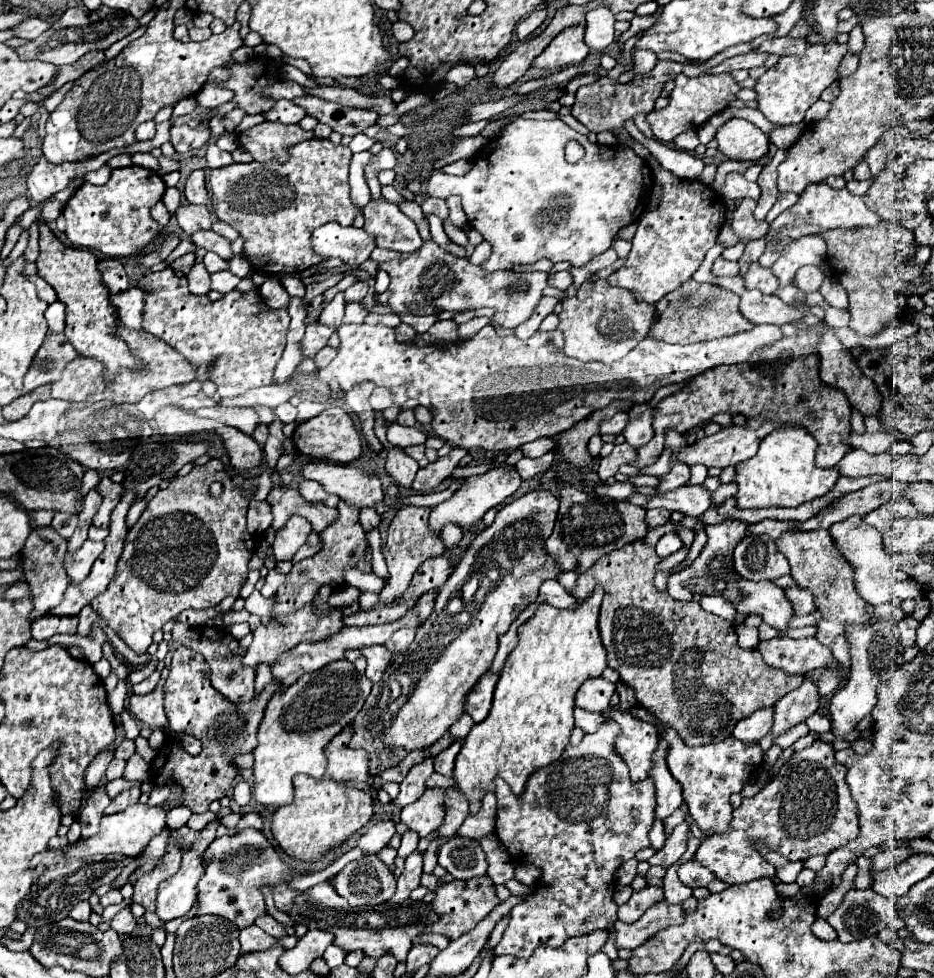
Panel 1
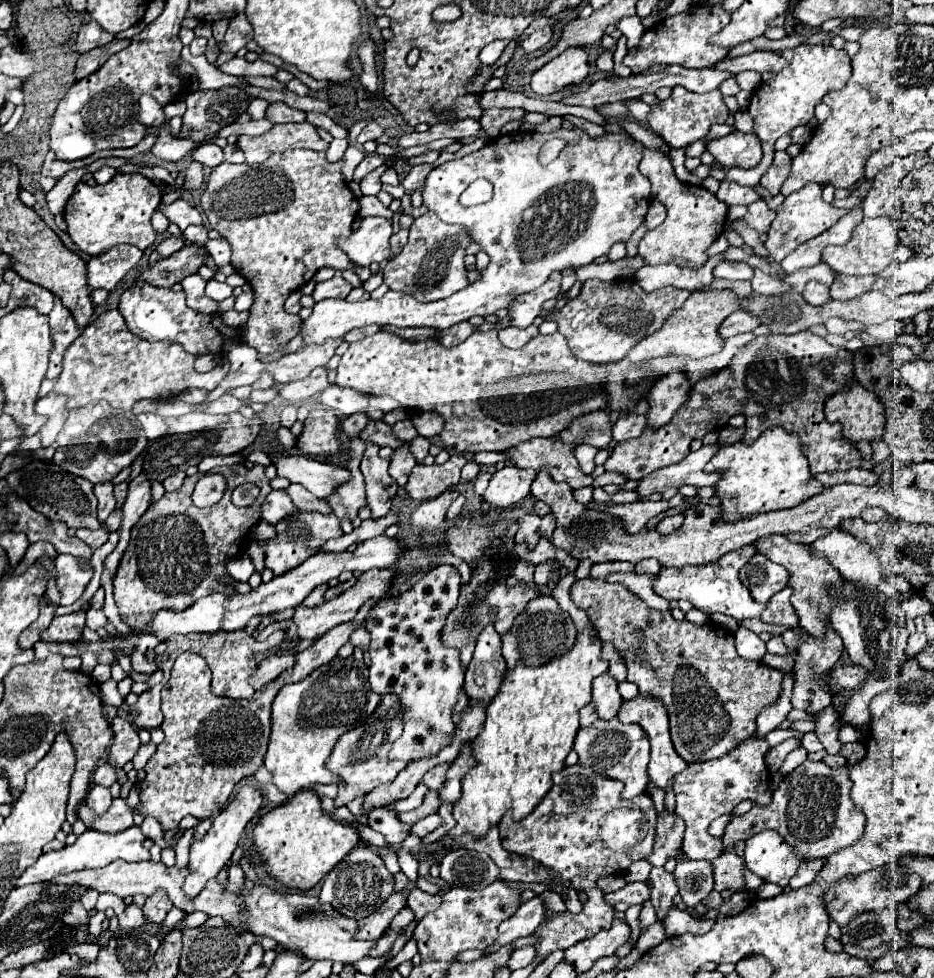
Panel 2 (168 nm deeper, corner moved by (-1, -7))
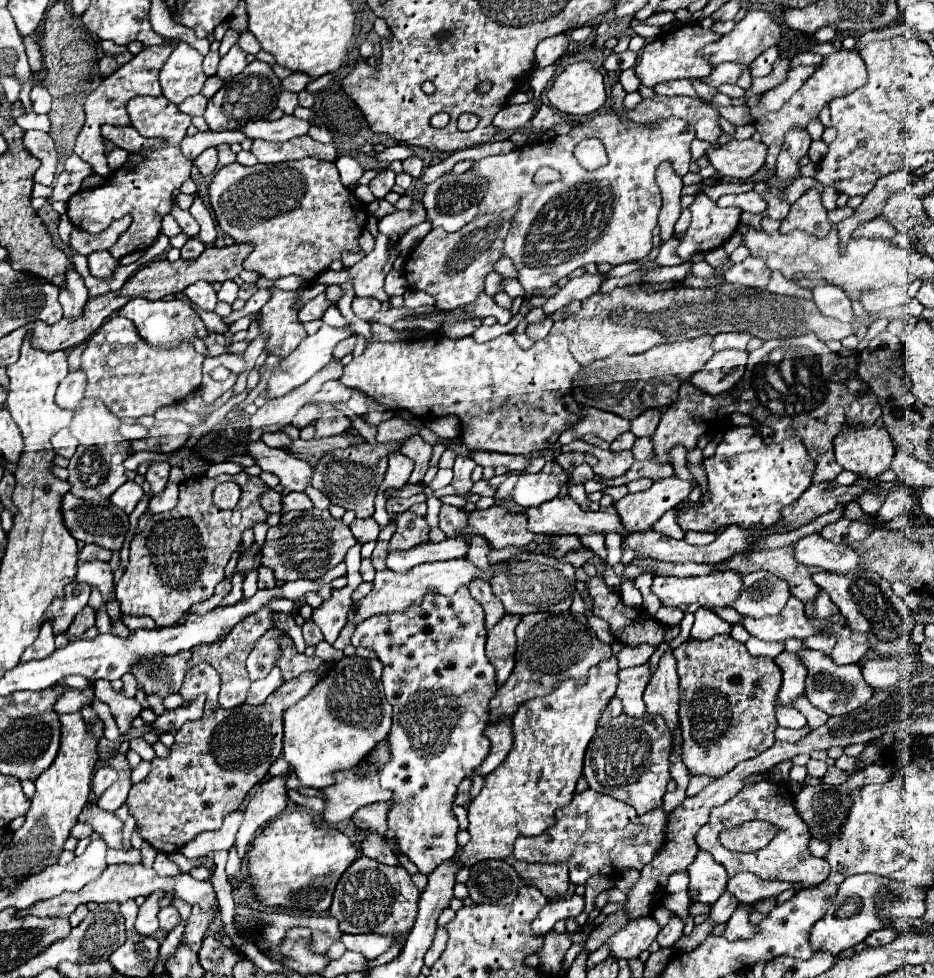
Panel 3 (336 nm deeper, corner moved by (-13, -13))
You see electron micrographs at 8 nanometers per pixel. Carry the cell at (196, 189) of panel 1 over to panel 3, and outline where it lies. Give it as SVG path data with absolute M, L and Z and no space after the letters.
M207 148L205 152L201 152L201 154L193 160L193 166L197 166L203 176L213 174L213 172L217 170L217 148Z

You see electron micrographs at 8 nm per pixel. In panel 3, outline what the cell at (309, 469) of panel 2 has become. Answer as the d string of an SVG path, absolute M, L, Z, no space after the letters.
M259 444L259 448L251 448L249 456L255 458L255 464L263 472L275 474L287 490L303 492L305 486L311 484L313 468L307 462L287 454L285 450L275 450L265 444Z

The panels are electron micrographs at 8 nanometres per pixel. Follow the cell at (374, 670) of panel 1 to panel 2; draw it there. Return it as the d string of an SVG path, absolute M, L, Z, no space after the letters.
M365 628L355 630L355 634L351 636L351 644L355 648L361 648L363 650L363 656L365 656L365 664L367 666L371 664L371 658L369 658L369 642L371 642L371 636L369 636L369 632Z

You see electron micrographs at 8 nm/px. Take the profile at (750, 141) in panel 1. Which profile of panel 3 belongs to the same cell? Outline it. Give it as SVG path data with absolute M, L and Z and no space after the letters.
M731 140L725 146L715 146L705 152L711 166L719 172L719 176L747 180L751 178L763 164L767 156L767 146L755 140Z

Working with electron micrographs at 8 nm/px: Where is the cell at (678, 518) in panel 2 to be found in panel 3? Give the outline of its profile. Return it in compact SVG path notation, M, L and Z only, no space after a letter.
M687 532L685 542L689 544L711 544L717 536L713 532Z

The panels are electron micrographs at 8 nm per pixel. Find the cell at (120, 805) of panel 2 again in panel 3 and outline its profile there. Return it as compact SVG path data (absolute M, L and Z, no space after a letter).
M87 802L85 808L79 814L79 822L87 822L93 826L93 832L97 832L109 848L119 848L121 850L121 830L123 822L111 814L101 810L95 802Z

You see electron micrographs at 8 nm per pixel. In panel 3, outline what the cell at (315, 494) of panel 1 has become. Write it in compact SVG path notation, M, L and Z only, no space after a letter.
M289 492L283 496L283 512L287 510L311 510L313 502L303 492Z

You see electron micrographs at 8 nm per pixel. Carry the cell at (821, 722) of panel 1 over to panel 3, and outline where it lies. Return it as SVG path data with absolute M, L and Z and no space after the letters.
M779 700L775 702L778 725L788 729L801 729L807 724L806 718L795 708L784 707Z

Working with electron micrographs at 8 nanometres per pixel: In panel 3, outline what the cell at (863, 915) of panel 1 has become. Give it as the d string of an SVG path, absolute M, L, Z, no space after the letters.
M881 928L881 930L873 932L871 936L867 936L865 944L871 946L871 948L879 948L879 946L885 946L885 944L893 942L893 940L897 938L897 934L899 934L899 932L897 932L895 928Z

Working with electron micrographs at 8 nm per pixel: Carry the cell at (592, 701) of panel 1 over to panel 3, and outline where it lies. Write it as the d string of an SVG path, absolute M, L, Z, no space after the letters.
M641 664L633 668L625 668L617 672L619 686L617 686L617 696L623 702L623 712L633 718L643 718L645 716L645 702L643 702L643 690L651 680L651 666Z

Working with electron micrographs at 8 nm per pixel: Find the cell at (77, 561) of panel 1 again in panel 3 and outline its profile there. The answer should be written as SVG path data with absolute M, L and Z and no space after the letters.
M73 584L73 592L65 592L63 598L55 600L55 604L51 604L51 612L47 612L47 620L43 620L43 624L51 624L55 636L57 634L65 634L67 628L71 626L71 620L75 618L75 614L87 606L91 594L91 586L89 584Z

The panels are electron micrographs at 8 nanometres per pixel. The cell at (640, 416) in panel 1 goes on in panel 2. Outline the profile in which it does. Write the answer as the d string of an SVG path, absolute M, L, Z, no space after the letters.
M683 372L667 374L659 382L655 382L655 386L651 386L647 394L649 402L649 412L645 414L647 426L657 430L663 424L667 424L673 418L675 410L687 400L689 390L691 386Z

